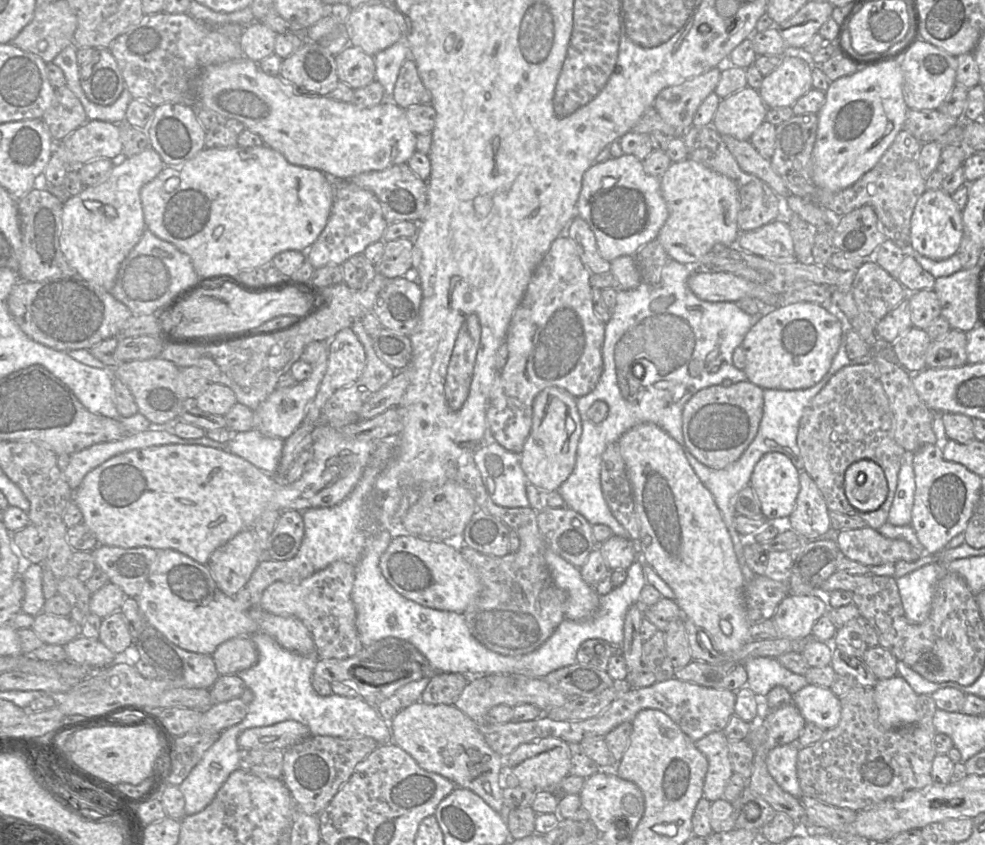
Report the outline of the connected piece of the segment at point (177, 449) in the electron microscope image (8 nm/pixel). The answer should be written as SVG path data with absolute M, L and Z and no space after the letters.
M320 421L313 431L313 442L311 445L313 460L311 461L311 468L293 483L287 483L278 479L275 475L269 475L242 457L230 453L227 449L223 448L213 448L195 444L166 444L138 448L116 455L88 472L83 478L81 484L75 490L73 501L78 505L82 512L82 523L84 523L95 535L98 545L122 548L148 547L157 551L171 549L187 555L200 564L207 565L211 554L217 548L227 543L241 531L252 529L256 519L267 510L305 511L311 508L331 507L339 504L357 485L365 467L369 463L369 460L376 449L376 444L377 441L362 441L347 437L326 421Z

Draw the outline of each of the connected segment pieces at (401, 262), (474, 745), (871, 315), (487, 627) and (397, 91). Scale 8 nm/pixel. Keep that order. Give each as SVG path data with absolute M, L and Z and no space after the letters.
M398 238L386 242L383 256L376 266L377 272L387 279L412 273L413 249L413 239Z
M420 700L404 707L389 722L392 742L407 752L428 772L451 780L480 796L493 810L505 816L506 809L499 786L505 759L486 743L478 724L454 705L425 704Z
M864 262L858 267L852 294L859 312L872 328L908 297L905 287L876 262Z
M472 457L464 460L458 466L454 481L471 493L477 509L501 520L510 530L514 530L520 539L520 547L516 552L501 557L486 555L469 546L459 545L462 556L475 570L481 584L478 596L462 614L465 622L472 636L481 645L495 653L504 656L520 656L531 653L540 647L563 621L566 601L566 593L555 586L546 564L545 551L547 546L538 527L537 512L531 507L507 508L496 505L489 497L483 485L480 471Z
M411 57L403 62L393 94L386 99L391 99L403 109L417 104L430 104L431 94L423 85L416 64Z

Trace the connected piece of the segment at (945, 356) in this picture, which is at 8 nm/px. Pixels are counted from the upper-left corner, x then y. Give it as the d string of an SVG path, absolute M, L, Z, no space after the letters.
M951 329L941 340L934 340L926 351L926 368L942 369L967 364L967 336Z

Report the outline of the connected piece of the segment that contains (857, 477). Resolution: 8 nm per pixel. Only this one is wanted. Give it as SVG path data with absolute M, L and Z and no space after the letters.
M862 459L847 468L844 490L851 506L861 512L871 512L884 503L888 484L882 468L877 463Z

